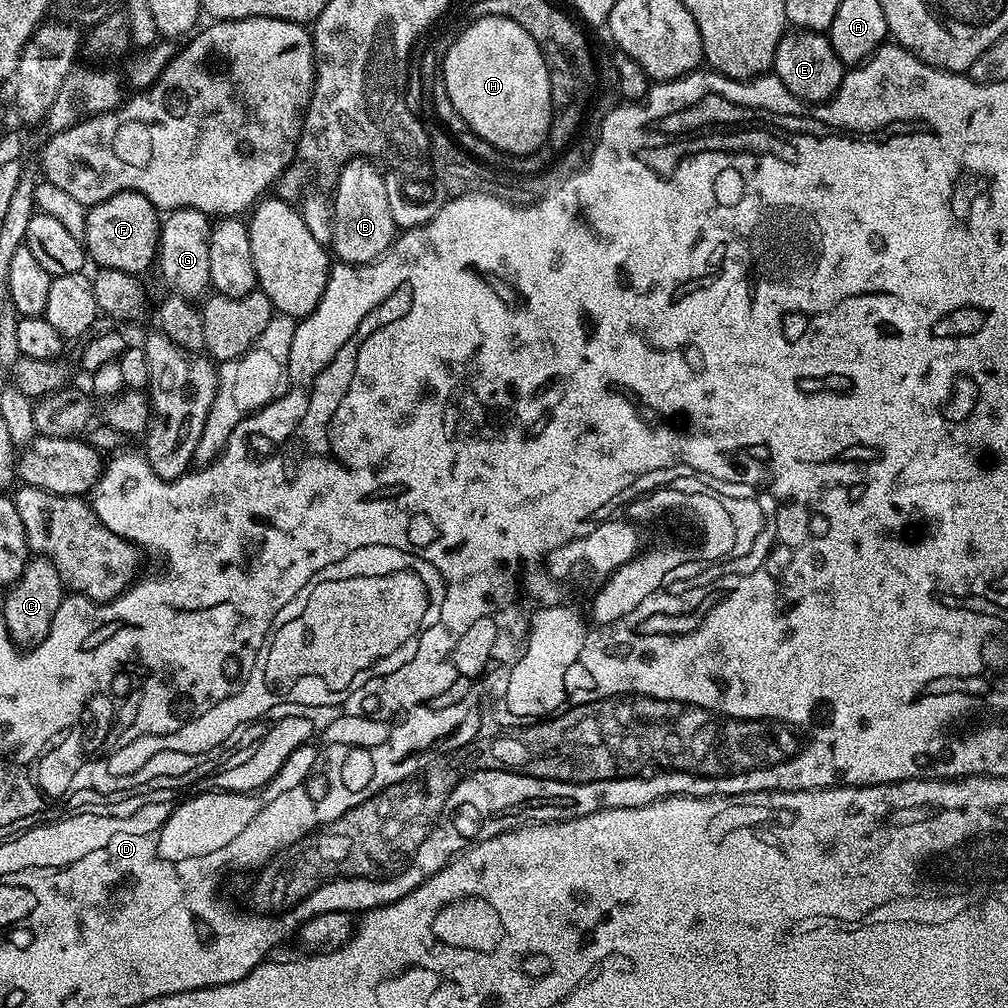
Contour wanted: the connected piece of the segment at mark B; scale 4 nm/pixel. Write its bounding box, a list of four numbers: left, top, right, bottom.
[330,156,398,264]

